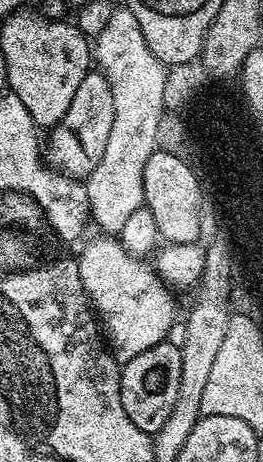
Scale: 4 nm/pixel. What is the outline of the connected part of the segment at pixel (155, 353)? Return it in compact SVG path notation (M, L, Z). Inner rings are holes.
M168 339L159 341L154 347L142 351L138 355L134 355L134 359L123 362L120 371L122 407L126 411L126 415L130 415L130 423L134 423L134 427L146 431L149 435L157 433L166 419L169 418L170 411L174 408L175 399L178 397L178 383L182 372L181 346L176 343L171 345L170 342L171 340Z

